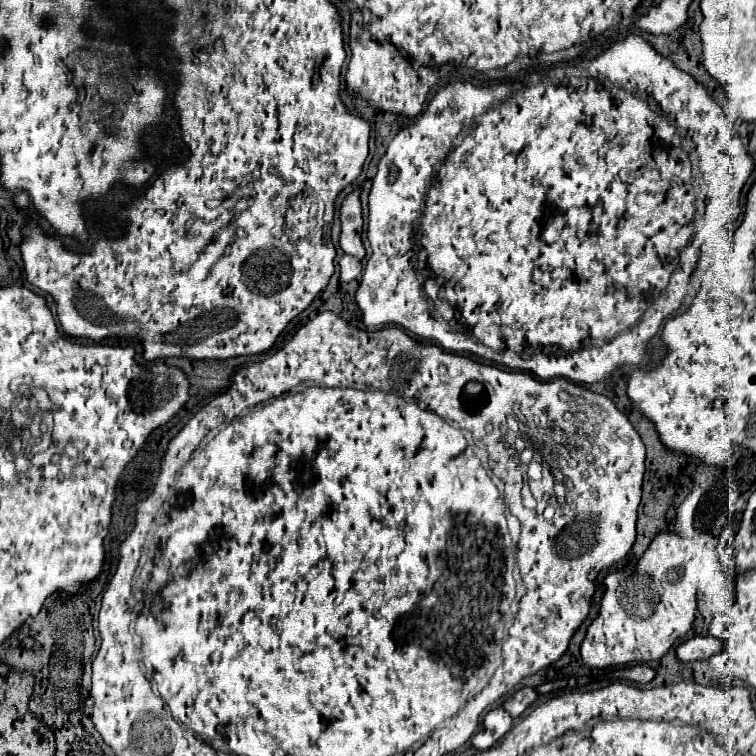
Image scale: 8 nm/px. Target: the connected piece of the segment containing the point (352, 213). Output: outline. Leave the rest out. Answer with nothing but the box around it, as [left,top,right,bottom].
[339,188,365,258]

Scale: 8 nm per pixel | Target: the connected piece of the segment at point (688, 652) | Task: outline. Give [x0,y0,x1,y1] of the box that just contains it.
[677,634,723,662]

